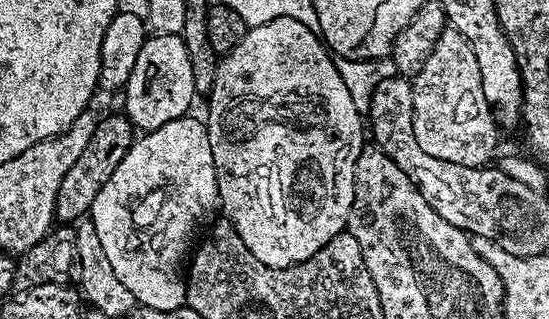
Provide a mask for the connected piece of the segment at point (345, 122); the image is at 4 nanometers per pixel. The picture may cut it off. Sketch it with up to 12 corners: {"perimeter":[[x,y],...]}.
{"perimeter":[[309,23],[253,26],[206,117],[262,264],[347,227],[366,122]]}

